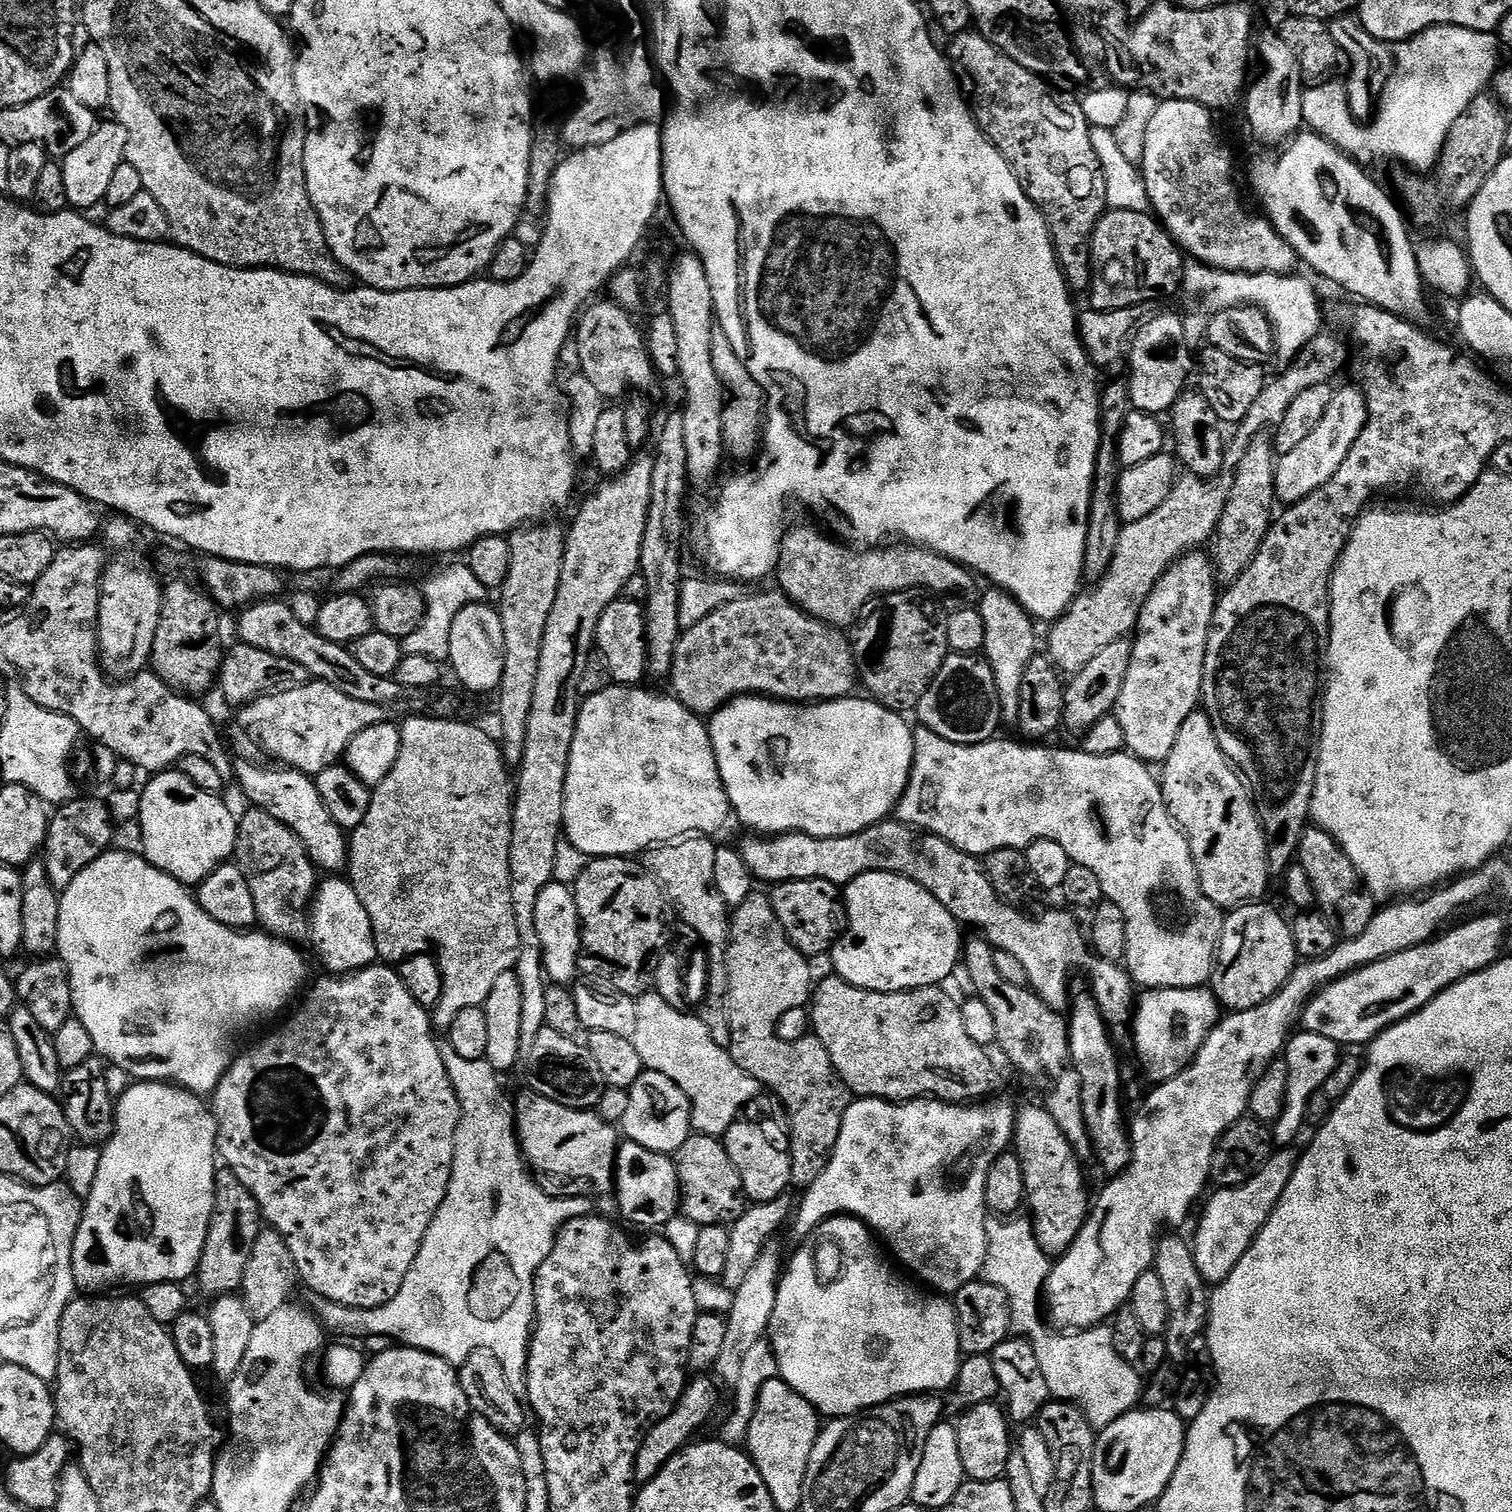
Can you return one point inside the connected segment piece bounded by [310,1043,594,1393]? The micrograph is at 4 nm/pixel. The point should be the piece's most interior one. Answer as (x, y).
(472, 1286)

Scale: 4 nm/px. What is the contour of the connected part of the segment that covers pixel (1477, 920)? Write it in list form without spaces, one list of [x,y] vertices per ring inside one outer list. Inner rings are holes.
[[[1476,916],[1469,924],[1459,924],[1425,944],[1390,954],[1390,958],[1356,968],[1327,984],[1304,1008],[1303,1031],[1322,1034],[1322,1038],[1330,1038],[1330,1042],[1341,1046],[1367,1046],[1390,1026],[1422,1010],[1422,1006],[1442,994],[1442,990],[1462,982],[1462,978],[1470,974],[1486,970],[1501,959],[1505,951],[1504,935],[1508,932],[1508,924],[1502,917]]]

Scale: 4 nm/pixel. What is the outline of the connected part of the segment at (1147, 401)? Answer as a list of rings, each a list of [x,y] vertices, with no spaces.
[[[1168,312],[1165,316],[1156,316],[1145,319],[1140,327],[1136,329],[1130,351],[1126,357],[1127,367],[1132,367],[1132,373],[1126,376],[1128,389],[1130,390],[1130,398],[1132,399],[1132,407],[1137,412],[1145,412],[1151,416],[1160,418],[1171,413],[1174,402],[1178,402],[1178,398],[1189,387],[1188,379],[1194,376],[1194,352],[1188,349],[1188,336],[1184,333],[1184,324],[1175,316],[1174,313]]]

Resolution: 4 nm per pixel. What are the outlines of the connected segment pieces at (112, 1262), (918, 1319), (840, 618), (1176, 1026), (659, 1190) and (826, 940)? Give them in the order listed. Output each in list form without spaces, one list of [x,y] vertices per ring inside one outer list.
[[[136,1082],[124,1089],[114,1104],[114,1127],[108,1143],[103,1145],[100,1161],[96,1164],[96,1177],[92,1180],[92,1189],[84,1204],[84,1217],[76,1231],[72,1243],[72,1273],[77,1289],[84,1294],[104,1294],[116,1290],[119,1284],[175,1284],[195,1277],[196,1267],[202,1258],[202,1246],[206,1242],[206,1230],[216,1207],[216,1173],[218,1171],[218,1149],[216,1147],[216,1117],[209,1105],[204,1104],[199,1095],[189,1092],[183,1086],[173,1086],[168,1082]]]
[[[831,1216],[829,1220],[823,1220],[809,1236],[803,1237],[799,1243],[800,1249],[793,1254],[789,1264],[787,1261],[783,1269],[780,1286],[776,1289],[774,1314],[768,1327],[768,1336],[770,1341],[772,1340],[772,1352],[776,1355],[777,1366],[780,1367],[779,1379],[788,1383],[798,1394],[802,1394],[802,1398],[806,1398],[806,1402],[810,1402],[817,1413],[824,1418],[855,1416],[869,1408],[876,1408],[879,1404],[888,1404],[891,1400],[899,1400],[905,1396],[944,1394],[947,1388],[949,1391],[955,1385],[962,1353],[958,1342],[956,1305],[951,1299],[940,1294],[933,1294],[928,1290],[921,1290],[915,1283],[907,1284],[884,1261],[885,1253],[868,1225],[854,1216]]]
[[[816,528],[785,531],[774,580],[780,583],[777,584],[779,591],[789,596],[803,612],[809,612],[815,620],[837,630],[855,625],[860,611],[877,596],[886,596],[889,592],[907,593],[912,590],[908,588],[929,588],[940,596],[949,596],[956,606],[977,603],[977,577],[964,565],[915,544],[900,542],[895,546],[897,548],[876,546],[871,550],[857,550],[831,540]]]
[[[1207,987],[1202,988],[1153,988],[1143,993],[1144,997],[1134,1004],[1134,1019],[1131,1021],[1132,1040],[1136,1043],[1136,1060],[1151,1082],[1163,1082],[1174,1078],[1202,1050],[1213,1026],[1222,1019],[1222,1005]]]
[[[625,1139],[620,1147],[616,1150],[616,1179],[614,1181],[614,1197],[616,1196],[616,1204],[620,1207],[620,1212],[633,1224],[636,1228],[648,1228],[644,1230],[664,1230],[664,1227],[671,1222],[672,1219],[677,1219],[680,1211],[680,1183],[678,1182],[678,1174],[676,1173],[676,1161],[671,1155],[655,1152],[654,1150],[646,1150],[646,1146],[638,1146],[633,1140]]]
[[[791,880],[775,885],[770,892],[774,914],[786,930],[786,938],[803,956],[815,958],[831,953],[836,941],[844,935],[848,915],[844,909],[844,897],[837,885],[825,880]]]

